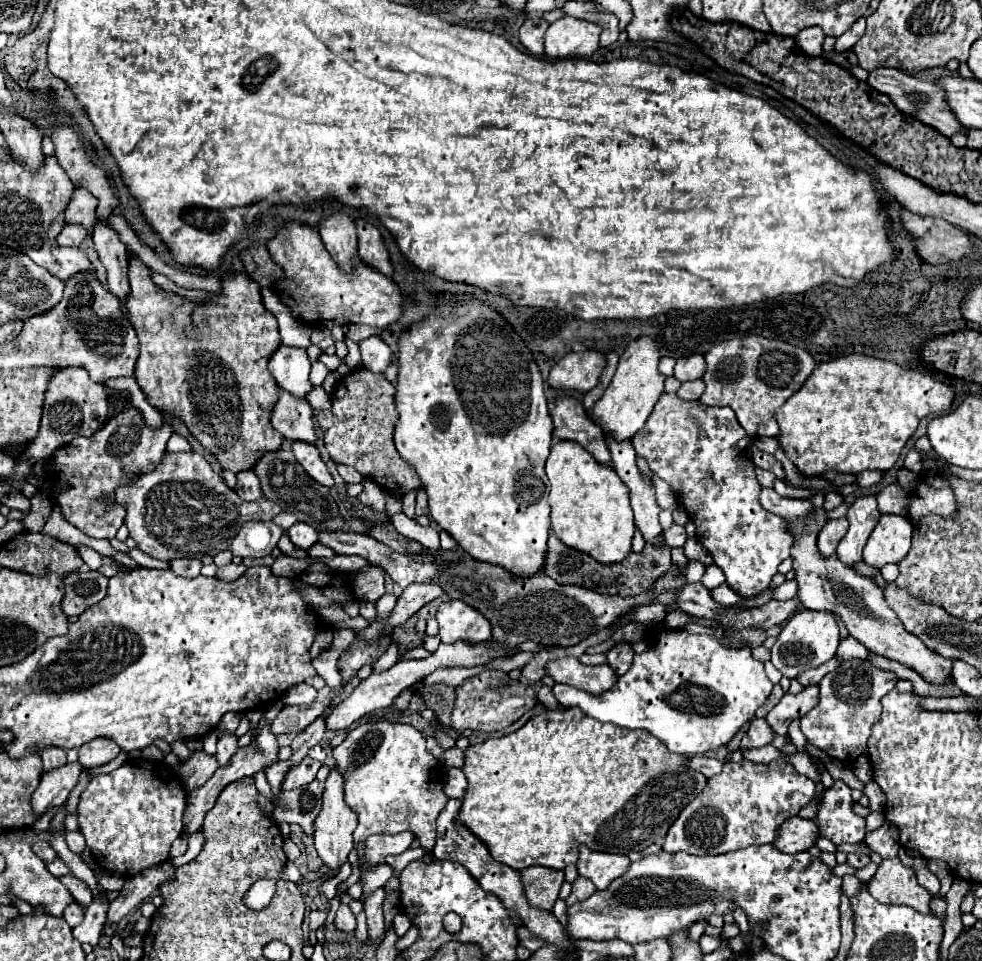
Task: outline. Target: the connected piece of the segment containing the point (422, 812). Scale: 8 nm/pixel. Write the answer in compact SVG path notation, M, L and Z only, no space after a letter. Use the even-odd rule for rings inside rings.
M374 720L374 722L366 722L360 724L358 728L350 730L346 740L334 748L334 758L336 758L336 766L338 770L344 774L346 778L346 802L358 812L358 828L354 832L354 848L358 850L358 868L360 868L360 880L364 882L364 894L360 898L360 902L364 902L364 898L384 886L394 870L388 864L374 864L372 868L368 868L368 864L364 862L364 842L368 836L378 834L378 832L402 832L402 830L412 830L414 836L420 838L420 844L426 852L432 852L434 846L434 838L436 838L436 818L440 814L440 810L446 806L448 796L442 790L442 776L440 776L440 764L438 760L426 752L426 738L422 736L422 732L418 732L414 726L410 724L400 724L400 722L390 722L390 720Z

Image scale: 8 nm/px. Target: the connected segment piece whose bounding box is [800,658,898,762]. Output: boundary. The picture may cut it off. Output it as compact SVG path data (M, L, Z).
M846 660L840 664L840 670L826 674L820 682L820 702L808 714L800 718L800 730L806 740L828 756L852 762L864 750L872 726L880 722L880 698L888 694L898 682L894 672L880 670L868 660Z

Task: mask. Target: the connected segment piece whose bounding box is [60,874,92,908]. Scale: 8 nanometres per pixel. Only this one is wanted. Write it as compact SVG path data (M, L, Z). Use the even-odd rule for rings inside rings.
M68 874L68 876L62 876L60 882L70 890L70 894L76 898L76 902L78 902L82 908L86 908L88 902L92 902L92 890L90 890L88 884L82 882L80 878Z

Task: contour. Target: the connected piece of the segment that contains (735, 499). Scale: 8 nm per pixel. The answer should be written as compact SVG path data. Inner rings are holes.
M662 394L646 426L632 436L632 446L636 456L646 458L650 470L674 490L678 504L694 516L696 538L712 554L714 564L724 570L726 584L742 598L748 598L770 586L778 564L790 556L794 536L788 530L786 518L764 510L760 504L758 496L762 486L756 478L756 466L748 454L736 446L744 436L746 430L736 420L732 408L716 408L706 406L700 400L688 402L676 394Z

